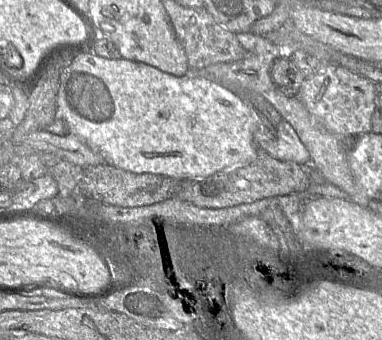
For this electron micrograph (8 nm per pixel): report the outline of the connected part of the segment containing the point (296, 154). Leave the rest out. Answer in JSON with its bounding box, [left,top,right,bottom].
[262,118,310,169]

